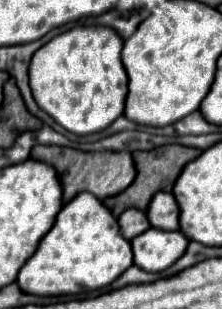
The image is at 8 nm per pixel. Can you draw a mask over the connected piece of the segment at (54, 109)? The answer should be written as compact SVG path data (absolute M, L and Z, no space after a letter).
M75 27L43 45L31 59L29 83L39 107L75 135L107 129L125 109L127 73L121 63L123 39L111 27Z

